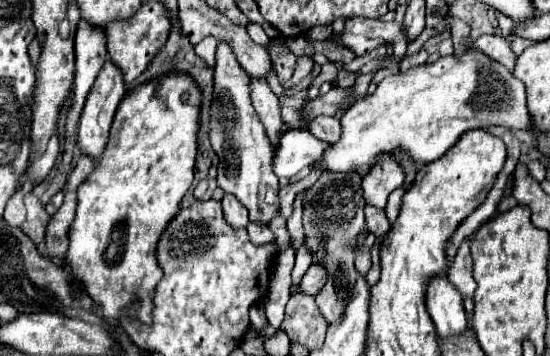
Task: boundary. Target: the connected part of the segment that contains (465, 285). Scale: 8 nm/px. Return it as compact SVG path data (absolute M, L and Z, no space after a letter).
M462 242L458 254L448 268L450 284L462 294L462 298L472 298L476 290L476 282L472 278L472 256L470 256L470 242Z

